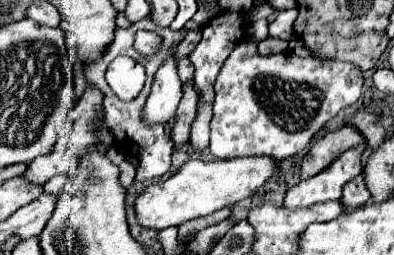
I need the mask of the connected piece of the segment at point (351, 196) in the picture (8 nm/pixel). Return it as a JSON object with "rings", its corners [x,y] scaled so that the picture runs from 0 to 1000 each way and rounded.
{"rings":[[[909,686],[904,702],[893,702],[893,718],[878,718],[873,733],[873,757],[863,773],[863,796],[878,812],[878,820],[904,820],[904,812],[919,812],[929,804],[939,780],[939,757],[924,725],[924,694]]]}

